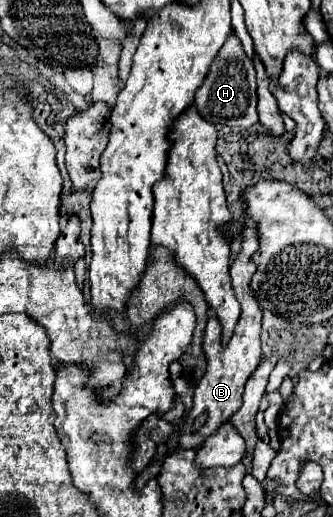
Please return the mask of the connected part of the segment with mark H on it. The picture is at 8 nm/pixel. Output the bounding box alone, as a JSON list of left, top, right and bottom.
[196,34,258,126]

